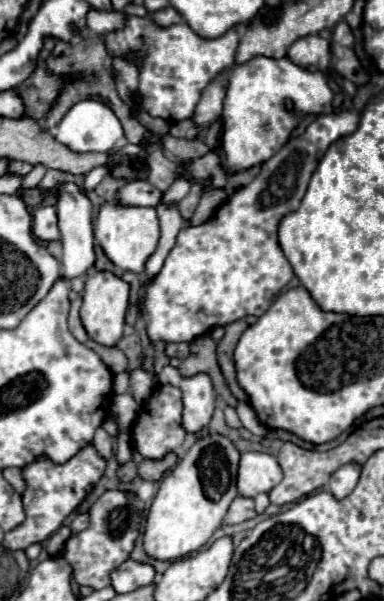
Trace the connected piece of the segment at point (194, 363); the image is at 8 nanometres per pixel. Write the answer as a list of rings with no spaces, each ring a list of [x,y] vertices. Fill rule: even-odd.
[[[200,336],[190,342],[190,356],[182,360],[178,370],[180,374],[184,374],[184,378],[190,378],[192,374],[208,374],[212,378],[214,390],[218,392],[220,400],[224,400],[226,406],[236,408],[238,400],[230,394],[224,382],[224,376],[216,362],[216,342],[210,336]]]

